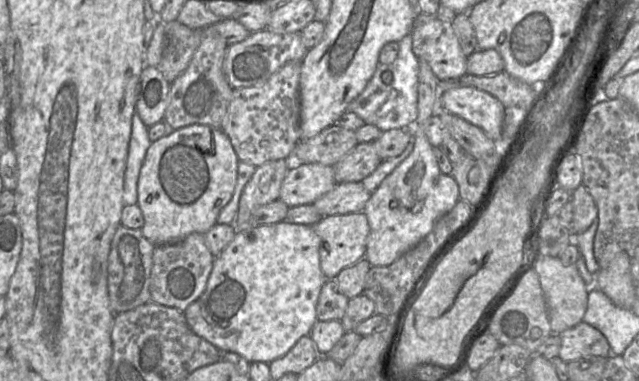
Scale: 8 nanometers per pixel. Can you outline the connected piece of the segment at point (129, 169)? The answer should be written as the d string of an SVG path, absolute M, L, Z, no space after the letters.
M135 111L132 117L132 129L124 175L124 206L135 205L138 202L137 184L139 174L147 150L152 143L148 137L148 128Z

